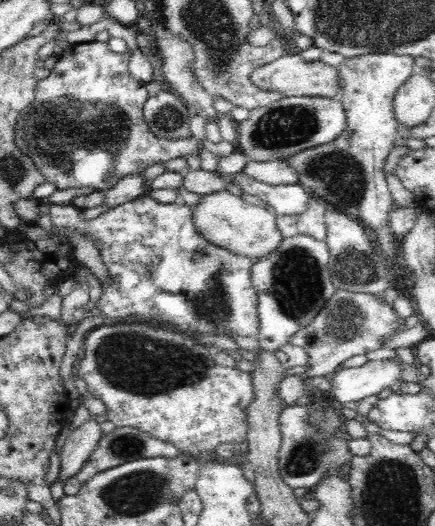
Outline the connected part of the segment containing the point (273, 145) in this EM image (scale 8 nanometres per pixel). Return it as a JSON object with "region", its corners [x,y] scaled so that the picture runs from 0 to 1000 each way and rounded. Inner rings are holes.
{"region":[[[736,183],[653,184],[605,203],[579,207],[570,226],[543,234],[540,278],[570,302],[593,308],[651,304],[694,285],[761,272],[798,241],[793,205],[779,184]]]}

